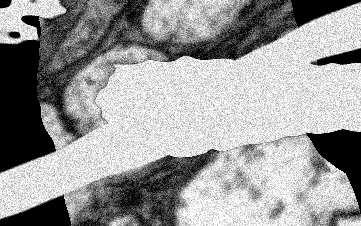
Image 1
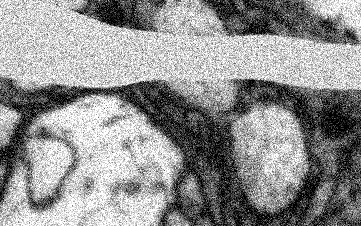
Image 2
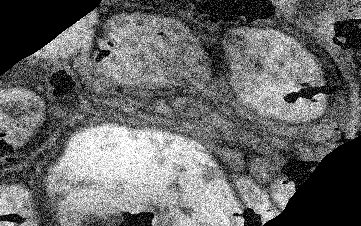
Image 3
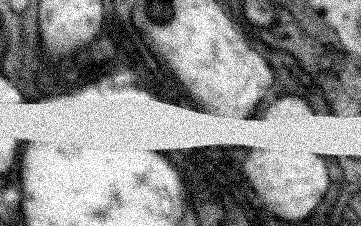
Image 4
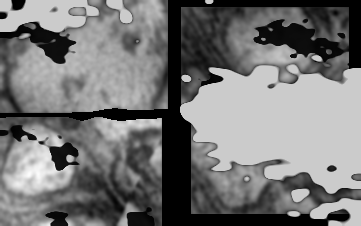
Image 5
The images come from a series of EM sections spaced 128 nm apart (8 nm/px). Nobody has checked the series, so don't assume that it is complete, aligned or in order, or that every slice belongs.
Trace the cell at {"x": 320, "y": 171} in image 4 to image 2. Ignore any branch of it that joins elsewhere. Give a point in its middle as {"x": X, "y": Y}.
{"x": 271, "y": 146}

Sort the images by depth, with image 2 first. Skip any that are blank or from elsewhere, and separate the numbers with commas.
2, 3, 1, 5, 4

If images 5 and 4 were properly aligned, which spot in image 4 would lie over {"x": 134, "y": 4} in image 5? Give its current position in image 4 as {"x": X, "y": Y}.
{"x": 141, "y": 176}

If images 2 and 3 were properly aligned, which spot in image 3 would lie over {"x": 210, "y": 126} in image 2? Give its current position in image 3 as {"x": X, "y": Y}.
{"x": 205, "y": 101}

